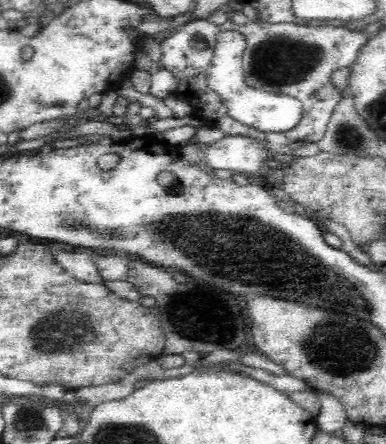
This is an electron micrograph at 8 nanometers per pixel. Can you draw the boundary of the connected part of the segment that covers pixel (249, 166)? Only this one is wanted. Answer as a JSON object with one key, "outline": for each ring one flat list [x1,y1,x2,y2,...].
{"outline":[[226,136,222,140,208,145,206,151,205,148,203,149,204,160,212,170,231,170,232,173,250,174,250,172,256,172,264,162,271,164,268,156,265,155,267,150,262,149,257,141,248,137]]}

